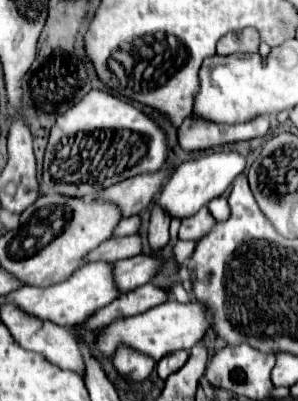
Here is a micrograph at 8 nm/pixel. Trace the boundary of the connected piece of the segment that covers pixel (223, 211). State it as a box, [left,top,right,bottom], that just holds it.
[207,196,229,220]

